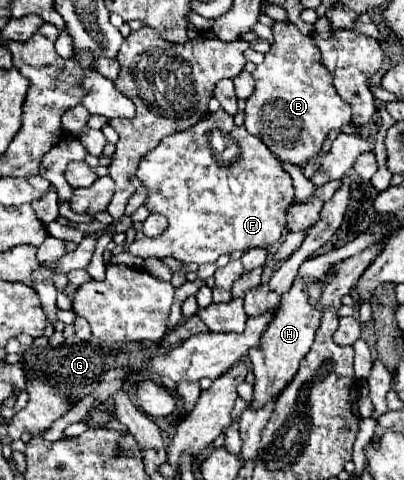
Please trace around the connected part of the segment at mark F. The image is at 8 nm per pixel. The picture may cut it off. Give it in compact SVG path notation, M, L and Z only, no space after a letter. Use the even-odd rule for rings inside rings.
M218 110L206 120L200 120L194 128L184 132L174 132L160 140L160 144L150 150L138 166L136 176L148 186L148 196L144 206L150 212L164 214L168 218L168 228L153 238L144 237L126 248L132 256L174 256L180 262L216 262L222 254L232 254L234 250L248 248L270 248L282 240L286 232L286 206L294 200L292 178L282 170L276 156L266 148L262 140L252 136L244 126L238 128L230 114ZM212 130L220 130L228 142L224 152L214 152L210 146Z

